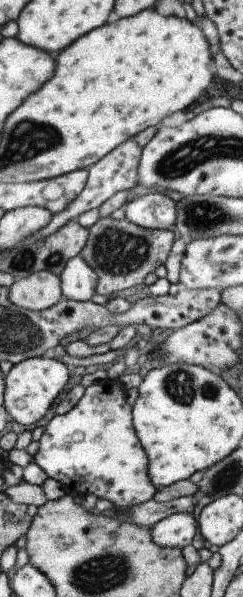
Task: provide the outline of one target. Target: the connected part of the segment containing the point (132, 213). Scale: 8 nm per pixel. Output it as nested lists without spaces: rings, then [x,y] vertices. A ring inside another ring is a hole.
[[[147,193],[130,198],[122,209],[131,224],[151,230],[168,229],[177,218],[175,204],[162,193]]]

